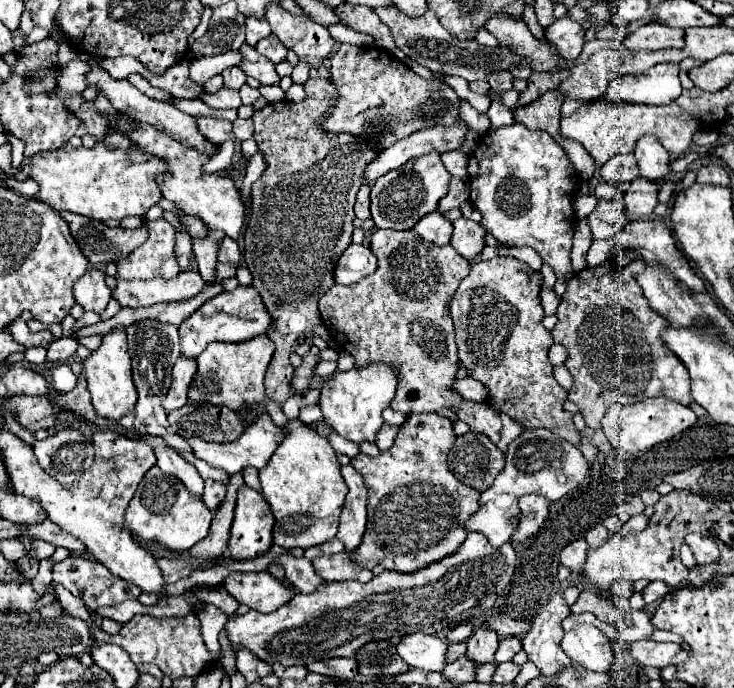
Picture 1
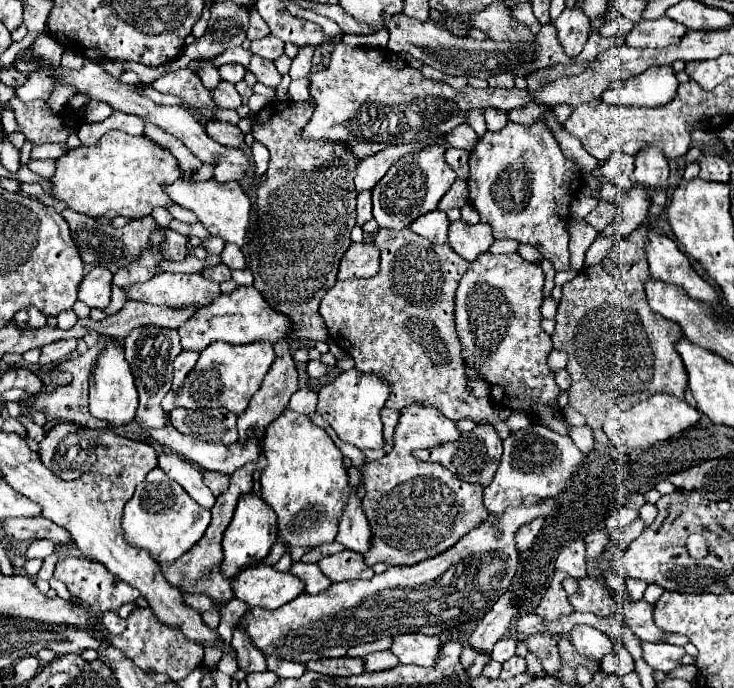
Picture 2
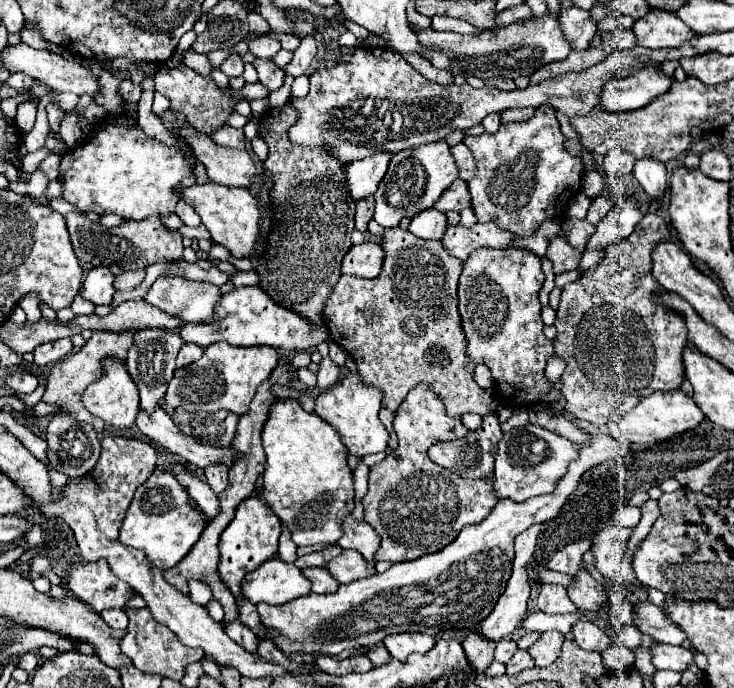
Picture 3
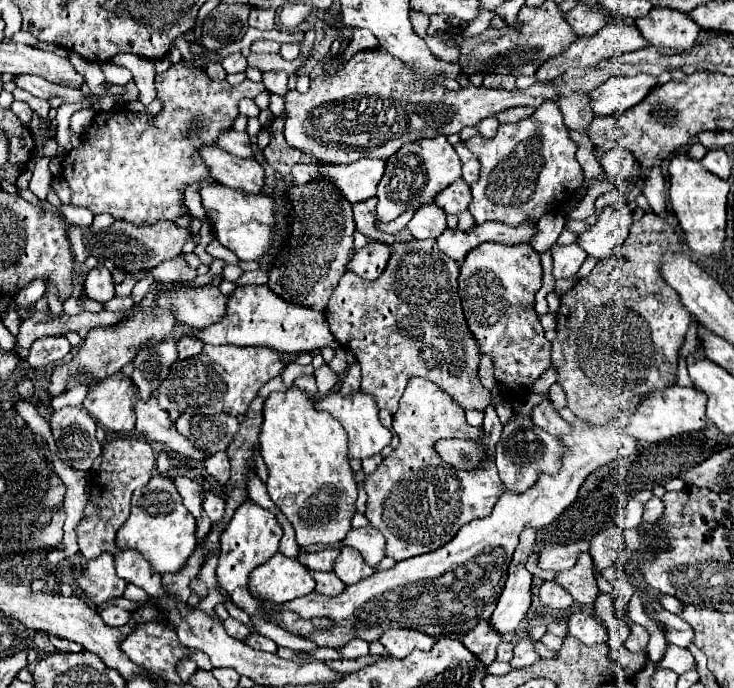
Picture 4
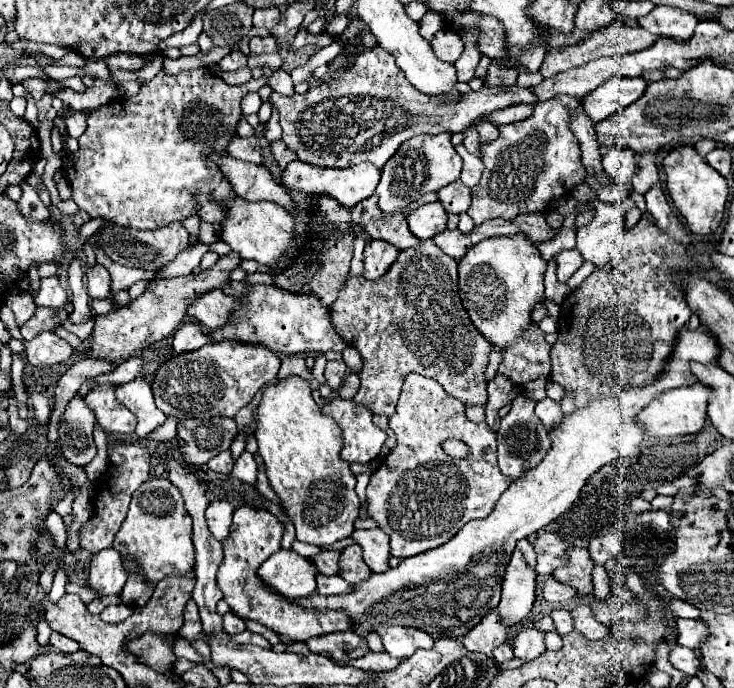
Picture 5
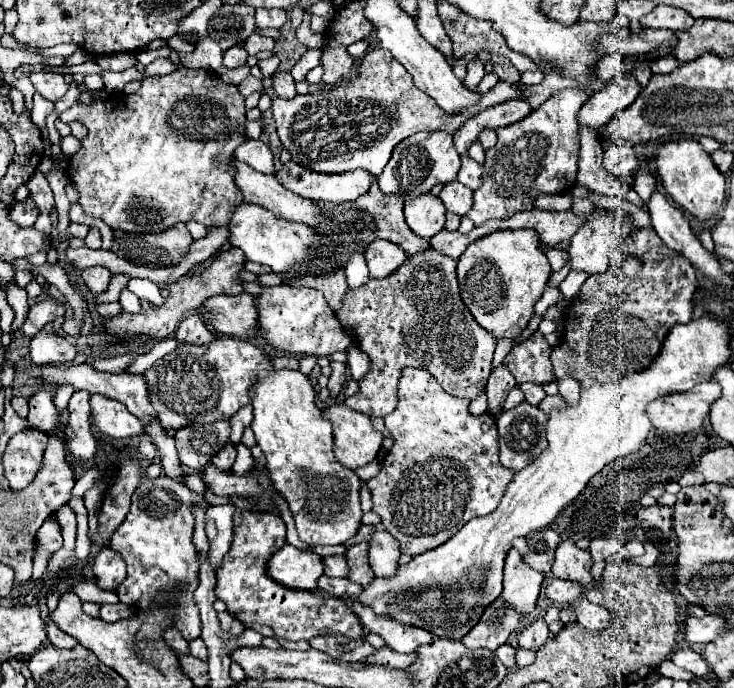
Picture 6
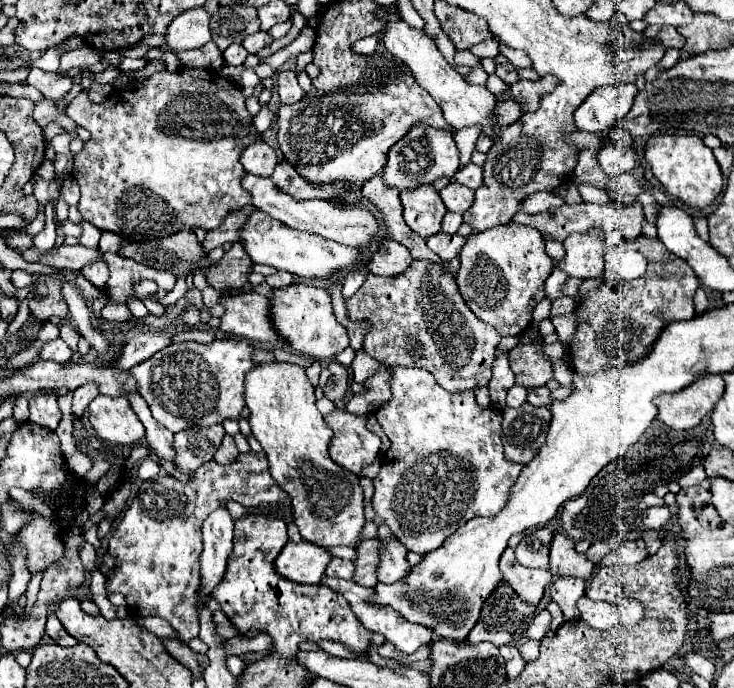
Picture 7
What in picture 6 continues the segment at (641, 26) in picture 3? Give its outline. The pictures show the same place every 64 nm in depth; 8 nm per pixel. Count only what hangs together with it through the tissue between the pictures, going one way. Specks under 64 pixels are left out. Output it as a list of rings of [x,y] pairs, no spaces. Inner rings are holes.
[[[656,6],[650,14],[642,16],[640,20],[642,28],[666,28],[666,30],[688,30],[694,24],[694,18],[688,16],[686,12],[680,12],[680,8],[672,6]]]

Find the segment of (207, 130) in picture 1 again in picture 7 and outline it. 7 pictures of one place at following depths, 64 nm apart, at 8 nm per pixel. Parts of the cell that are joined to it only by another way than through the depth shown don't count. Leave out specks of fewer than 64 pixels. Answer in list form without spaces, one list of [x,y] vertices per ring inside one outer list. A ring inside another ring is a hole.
[[[256,140],[254,144],[242,150],[240,162],[246,168],[246,172],[252,172],[256,176],[272,176],[278,158],[276,158],[276,152],[266,142]]]

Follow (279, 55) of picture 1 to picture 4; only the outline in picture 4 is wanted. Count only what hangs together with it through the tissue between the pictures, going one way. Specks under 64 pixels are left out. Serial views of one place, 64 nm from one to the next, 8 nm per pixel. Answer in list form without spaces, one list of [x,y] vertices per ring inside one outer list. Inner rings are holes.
[[[256,40],[250,50],[254,54],[278,54],[280,50],[280,44],[278,42],[270,42],[270,40]]]

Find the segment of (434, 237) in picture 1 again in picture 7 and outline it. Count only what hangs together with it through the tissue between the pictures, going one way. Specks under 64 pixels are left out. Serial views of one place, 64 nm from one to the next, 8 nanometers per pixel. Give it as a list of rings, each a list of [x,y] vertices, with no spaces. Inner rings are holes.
[[[434,186],[402,192],[400,200],[404,206],[404,220],[418,236],[428,238],[440,232],[446,206],[440,200],[440,194],[434,190]]]

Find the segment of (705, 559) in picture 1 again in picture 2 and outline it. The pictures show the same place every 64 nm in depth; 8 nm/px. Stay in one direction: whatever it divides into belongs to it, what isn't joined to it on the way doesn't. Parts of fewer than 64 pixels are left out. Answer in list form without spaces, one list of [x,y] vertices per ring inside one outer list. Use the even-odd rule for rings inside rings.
[[[690,534],[688,540],[686,540],[686,548],[688,548],[690,556],[694,556],[694,558],[704,558],[704,556],[710,554],[708,542],[704,540],[702,534]]]

